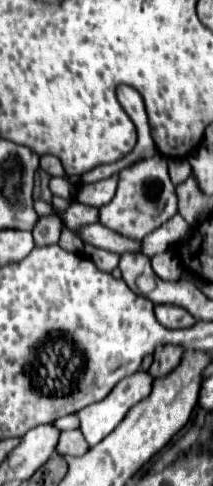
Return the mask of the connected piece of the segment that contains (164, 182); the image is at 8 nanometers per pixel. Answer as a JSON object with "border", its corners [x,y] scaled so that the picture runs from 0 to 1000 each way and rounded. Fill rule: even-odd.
{"border":[[[728,317],[718,325],[653,329],[643,337],[568,350],[540,407],[465,436],[484,465],[624,494],[671,494],[700,477],[784,457],[812,440],[831,440],[822,379],[784,358],[784,329],[756,317]]]}

